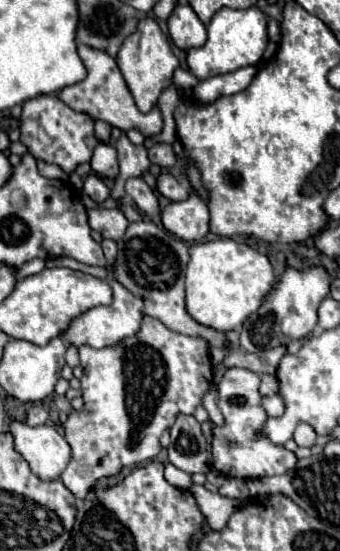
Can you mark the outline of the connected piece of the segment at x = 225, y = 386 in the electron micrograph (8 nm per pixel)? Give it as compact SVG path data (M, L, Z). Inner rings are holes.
M241 367L227 369L223 381L219 383L217 405L225 417L225 425L223 427L213 425L213 467L225 477L241 479L271 477L287 473L297 463L295 453L287 451L283 445L269 445L265 437L255 435L267 419L267 413L261 409L259 383L261 379L257 373ZM229 441L233 441L235 445L229 445Z

